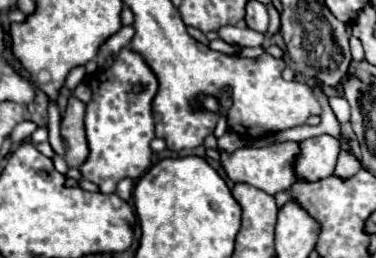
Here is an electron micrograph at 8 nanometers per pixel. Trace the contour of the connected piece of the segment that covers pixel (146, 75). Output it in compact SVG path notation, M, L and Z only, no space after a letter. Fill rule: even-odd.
M124 47L108 69L98 71L88 79L88 85L92 89L92 99L86 105L84 125L90 155L80 171L84 179L100 185L102 193L112 193L120 179L130 177L132 181L138 181L150 167L150 141L154 139L152 99L158 91L158 81L140 53ZM132 85L138 95L132 93Z

